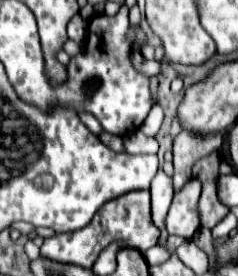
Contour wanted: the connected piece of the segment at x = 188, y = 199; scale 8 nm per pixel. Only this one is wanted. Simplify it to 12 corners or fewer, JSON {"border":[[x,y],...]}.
{"border":[[200,180],[174,192],[164,220],[168,234],[186,240],[200,228]]}

